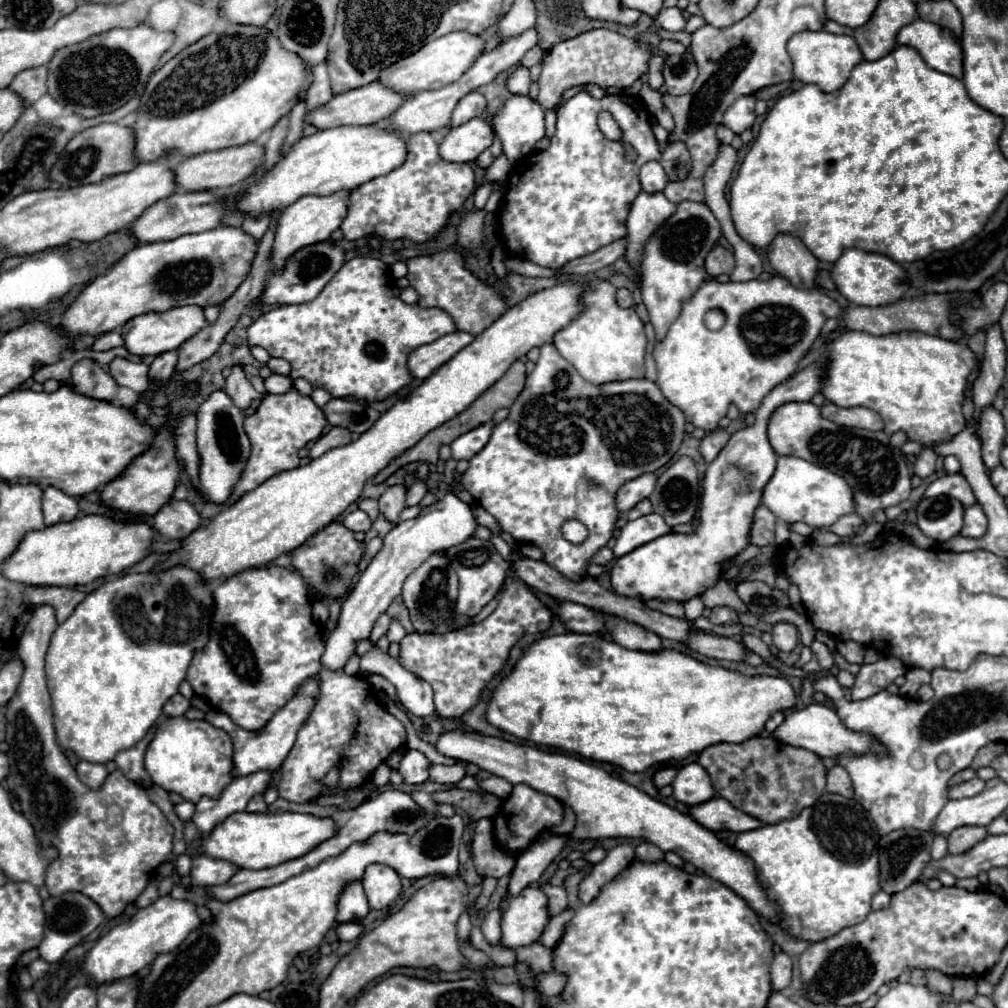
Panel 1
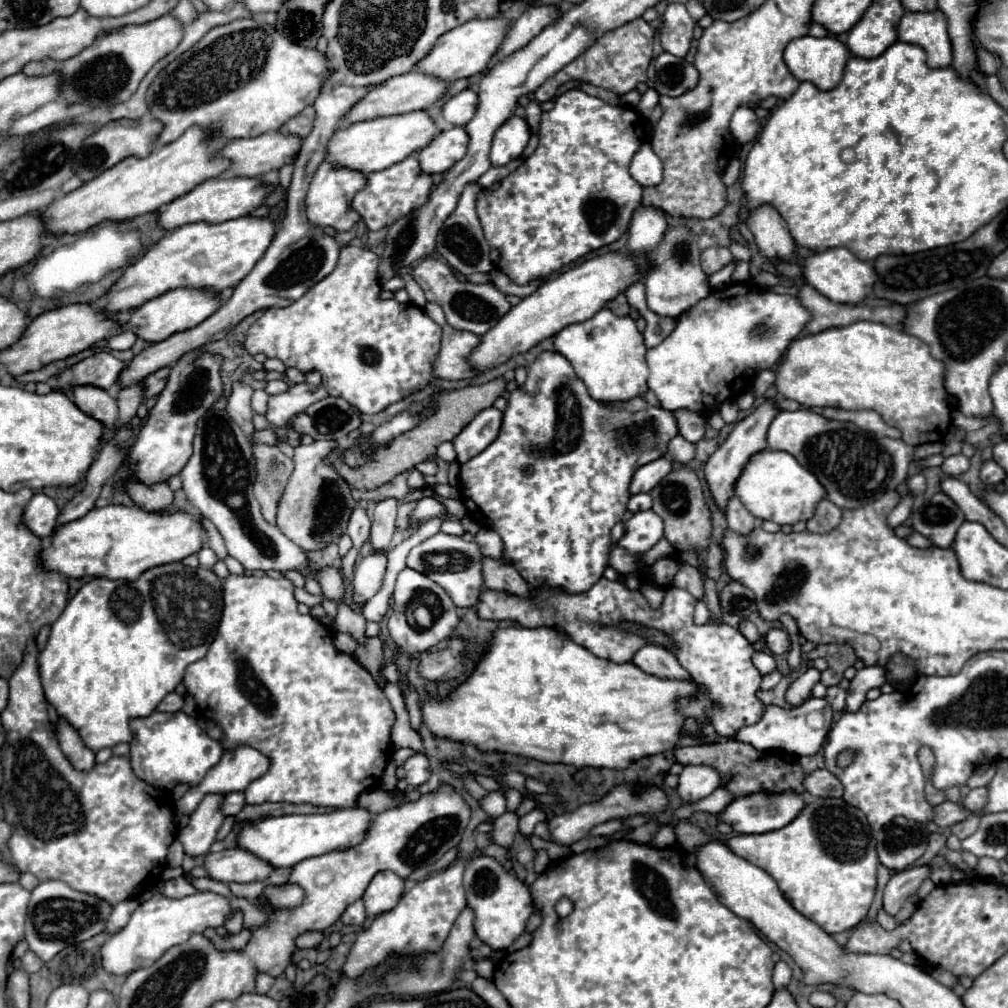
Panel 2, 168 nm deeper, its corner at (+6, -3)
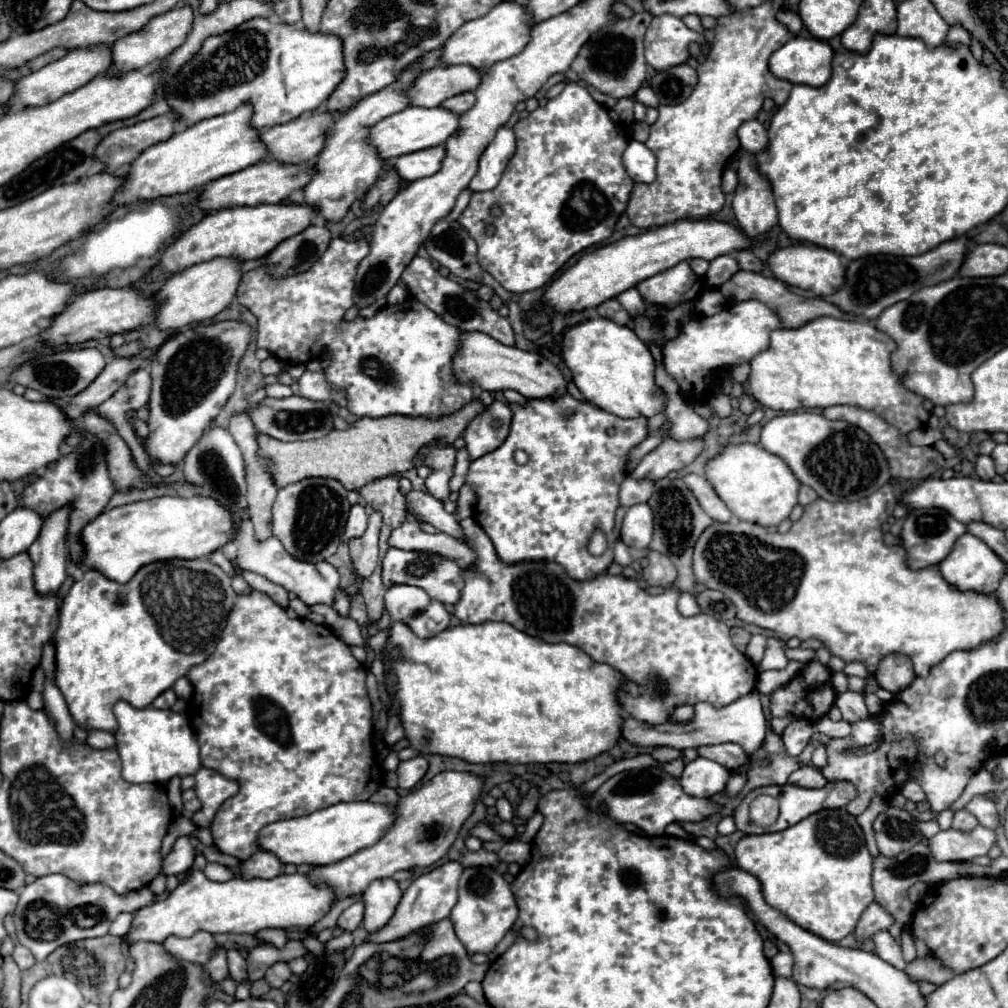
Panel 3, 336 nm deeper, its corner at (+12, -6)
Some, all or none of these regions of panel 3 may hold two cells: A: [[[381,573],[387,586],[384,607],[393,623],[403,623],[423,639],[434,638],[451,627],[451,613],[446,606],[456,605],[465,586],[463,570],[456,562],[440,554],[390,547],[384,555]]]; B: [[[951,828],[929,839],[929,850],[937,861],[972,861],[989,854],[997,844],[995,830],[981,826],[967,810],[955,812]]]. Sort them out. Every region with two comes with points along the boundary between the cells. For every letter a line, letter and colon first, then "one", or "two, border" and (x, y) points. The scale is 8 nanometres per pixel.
A: two, border (387, 587), (395, 583), (417, 585), (433, 599), (440, 601), (445, 606)
B: two, border (978, 822), (972, 829), (968, 830), (951, 828)

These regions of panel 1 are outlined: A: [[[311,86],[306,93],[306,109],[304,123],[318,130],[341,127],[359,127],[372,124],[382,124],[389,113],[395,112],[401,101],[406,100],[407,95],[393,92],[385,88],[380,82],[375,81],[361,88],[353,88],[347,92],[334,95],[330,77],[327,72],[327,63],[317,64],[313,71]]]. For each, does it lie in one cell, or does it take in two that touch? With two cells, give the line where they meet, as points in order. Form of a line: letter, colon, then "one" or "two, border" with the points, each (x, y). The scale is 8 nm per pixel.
A: two, border (334, 95), (324, 103), (308, 110)

